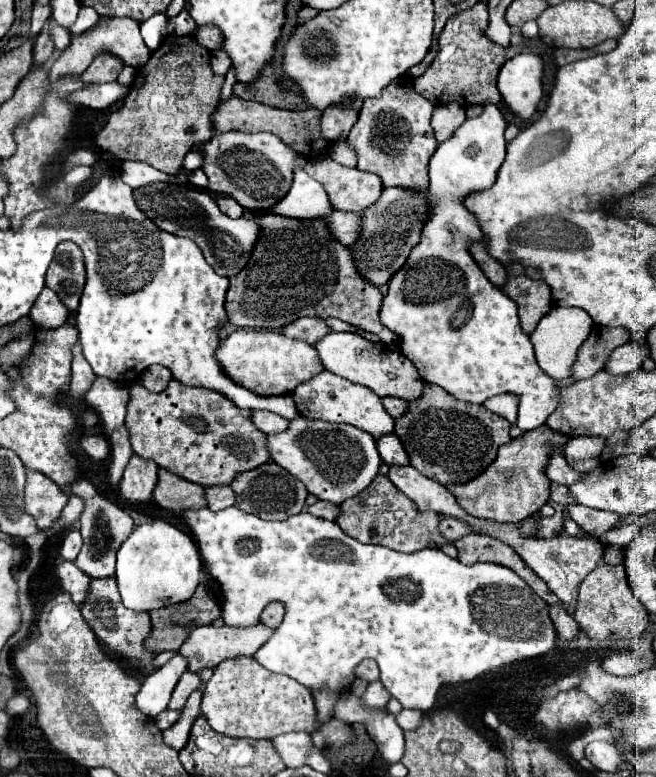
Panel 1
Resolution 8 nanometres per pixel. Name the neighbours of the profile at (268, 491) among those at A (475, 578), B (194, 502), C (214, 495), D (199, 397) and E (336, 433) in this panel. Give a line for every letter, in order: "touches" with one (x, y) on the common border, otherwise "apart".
A: touches (263, 518)
B: apart
C: touches (233, 493)
D: touches (248, 469)
E: touches (291, 474)

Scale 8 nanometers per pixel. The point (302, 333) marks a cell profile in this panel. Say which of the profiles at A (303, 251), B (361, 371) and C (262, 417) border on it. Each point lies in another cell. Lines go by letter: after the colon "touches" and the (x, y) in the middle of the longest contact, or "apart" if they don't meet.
A: touches (301, 316)
B: touches (320, 337)
C: apart

